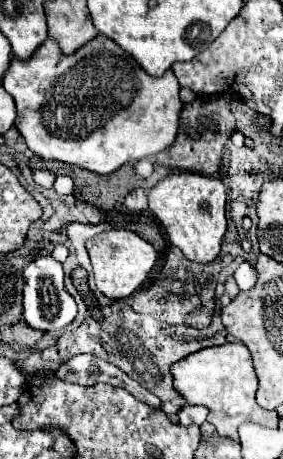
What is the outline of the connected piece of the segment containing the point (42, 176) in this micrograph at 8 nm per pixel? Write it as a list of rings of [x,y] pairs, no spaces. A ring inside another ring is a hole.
[[[35,171],[33,173],[33,179],[39,187],[45,187],[45,189],[51,189],[53,183],[55,183],[55,173],[51,171]]]

